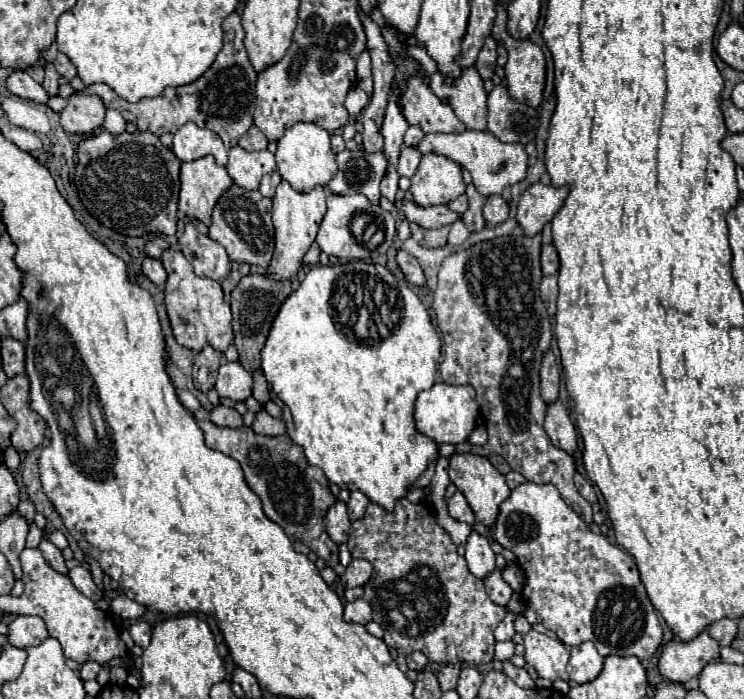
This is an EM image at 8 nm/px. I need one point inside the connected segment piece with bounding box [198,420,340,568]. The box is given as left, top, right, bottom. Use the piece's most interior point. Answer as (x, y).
(295, 495)

